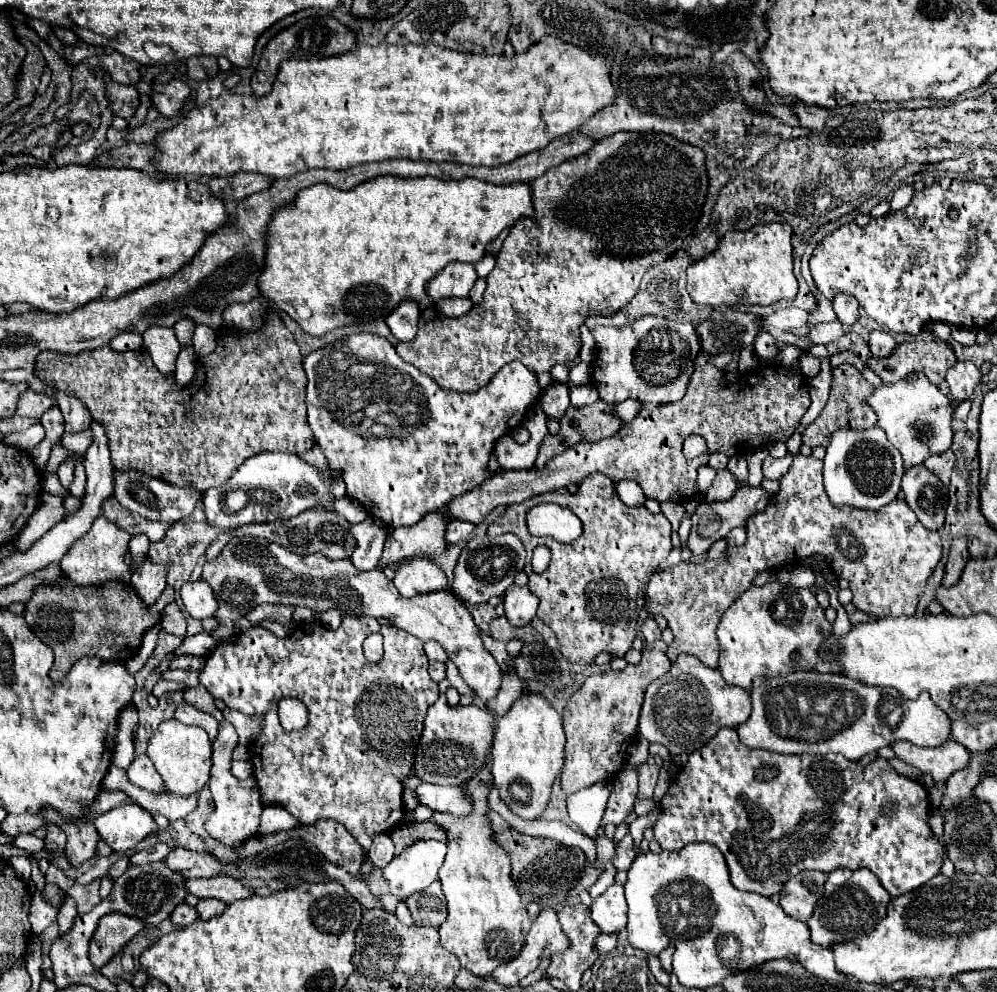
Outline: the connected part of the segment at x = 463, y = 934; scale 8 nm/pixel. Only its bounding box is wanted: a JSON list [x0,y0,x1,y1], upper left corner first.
[432,762,532,976]

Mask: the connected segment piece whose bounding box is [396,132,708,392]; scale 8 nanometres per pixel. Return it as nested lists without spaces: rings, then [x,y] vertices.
[[[618,132],[618,134],[612,134],[608,138],[598,140],[598,144],[590,152],[586,152],[586,154],[582,154],[578,158],[572,158],[572,160],[556,166],[556,168],[550,168],[546,174],[542,174],[540,178],[532,180],[530,186],[532,186],[534,204],[536,204],[536,222],[530,220],[530,218],[522,218],[520,222],[516,222],[510,228],[500,252],[496,254],[496,266],[486,276],[488,286],[486,286],[484,300],[478,306],[474,306],[468,314],[464,314],[460,318],[448,318],[434,306],[422,310],[416,338],[412,342],[398,342],[398,346],[396,346],[396,352],[400,354],[400,358],[404,362],[410,362],[412,366],[416,366],[420,372],[430,376],[436,384],[440,384],[446,390],[476,392],[482,386],[486,386],[486,382],[504,364],[508,364],[512,360],[520,360],[534,374],[550,372],[552,366],[556,366],[556,364],[572,364],[578,358],[580,348],[582,348],[580,326],[584,324],[584,320],[588,316],[596,316],[596,314],[614,316],[618,310],[622,310],[632,300],[632,296],[636,294],[644,272],[648,268],[652,268],[654,264],[660,264],[660,262],[668,260],[678,248],[682,248],[686,238],[694,232],[694,228],[696,228],[696,224],[698,224],[698,220],[702,216],[702,206],[706,202],[708,176],[706,176],[706,162],[704,162],[702,148],[694,148],[692,144],[686,144],[682,140],[674,140],[674,136],[662,134],[662,132],[648,132],[648,134]]]

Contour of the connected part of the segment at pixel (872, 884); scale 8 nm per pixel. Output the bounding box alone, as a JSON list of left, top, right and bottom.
[808,868,890,946]

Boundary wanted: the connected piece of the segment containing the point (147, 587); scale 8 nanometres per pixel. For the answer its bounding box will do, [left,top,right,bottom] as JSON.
[132,562,168,604]

